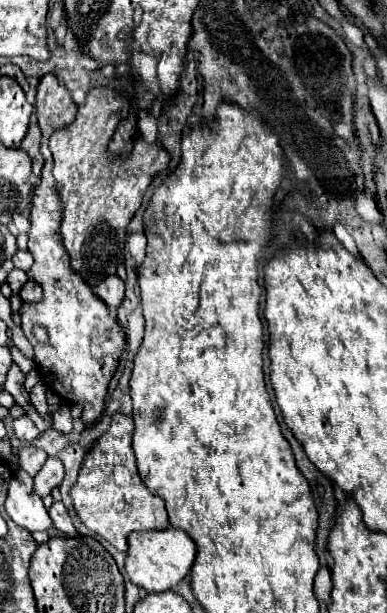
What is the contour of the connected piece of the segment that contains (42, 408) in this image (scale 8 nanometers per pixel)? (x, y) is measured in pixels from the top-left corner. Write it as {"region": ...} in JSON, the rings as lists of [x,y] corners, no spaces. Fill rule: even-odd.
{"region":[[[39,382],[31,392],[29,392],[29,396],[31,396],[31,402],[33,402],[33,406],[37,408],[37,412],[41,414],[41,416],[45,416],[47,414],[47,400],[45,400],[45,386]]]}

